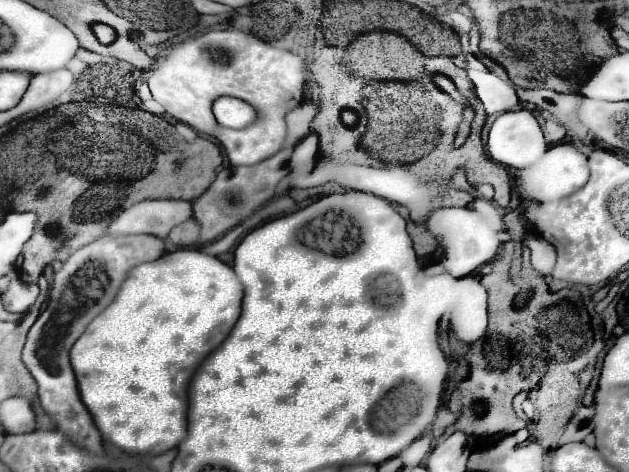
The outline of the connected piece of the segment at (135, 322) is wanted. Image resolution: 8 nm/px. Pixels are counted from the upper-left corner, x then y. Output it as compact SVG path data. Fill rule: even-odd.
M177 249L173 253L165 253L165 257L151 261L151 263L141 263L135 269L131 269L127 281L121 285L115 301L101 313L97 315L89 327L85 329L85 333L77 339L77 343L71 349L71 365L77 373L77 385L79 385L79 393L81 399L85 403L85 407L89 409L89 413L93 415L93 421L97 425L97 429L101 431L103 439L109 441L111 445L119 447L121 451L127 453L137 453L137 455L161 455L173 447L177 447L187 433L187 387L189 381L193 379L193 373L197 371L197 367L201 365L201 361L205 361L205 357L209 353L213 353L213 349L217 349L225 337L231 333L233 325L237 323L237 317L241 315L241 299L243 299L243 285L237 281L235 271L225 265L223 261L219 261L213 255L207 255L199 249Z

